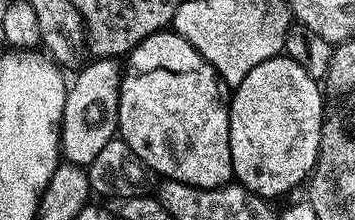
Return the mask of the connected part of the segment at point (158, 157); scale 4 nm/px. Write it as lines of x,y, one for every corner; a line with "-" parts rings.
163,29
157,31
155,35
149,35
140,45
136,45
130,50
128,58
124,63
122,73
122,87
119,89
119,117
117,134
128,145
131,156
137,159
139,163
145,165
151,172
162,175
163,180
175,179
178,183
192,185
193,187
203,187
212,189
213,187
225,187
234,179
234,170
232,169
232,149
230,148
230,104
227,96
224,94
223,84
218,78
218,73
204,57
188,40
180,37
178,32
173,29

